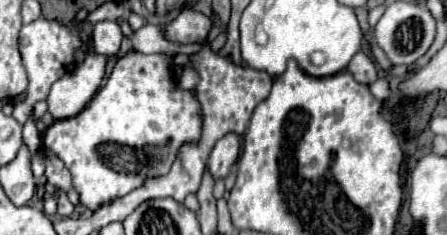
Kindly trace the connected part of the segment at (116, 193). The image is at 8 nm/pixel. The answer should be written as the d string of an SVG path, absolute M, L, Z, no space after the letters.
M133 49L127 51L127 55L115 63L105 87L97 91L97 95L79 115L55 121L43 133L43 145L51 149L71 171L73 187L79 193L81 205L87 209L97 211L101 205L113 203L119 197L139 189L147 179L167 175L173 161L177 159L179 149L185 143L199 141L203 127L201 105L195 97L195 91L183 91L179 87L179 81L173 73L173 57L175 55L167 53L145 55Z

